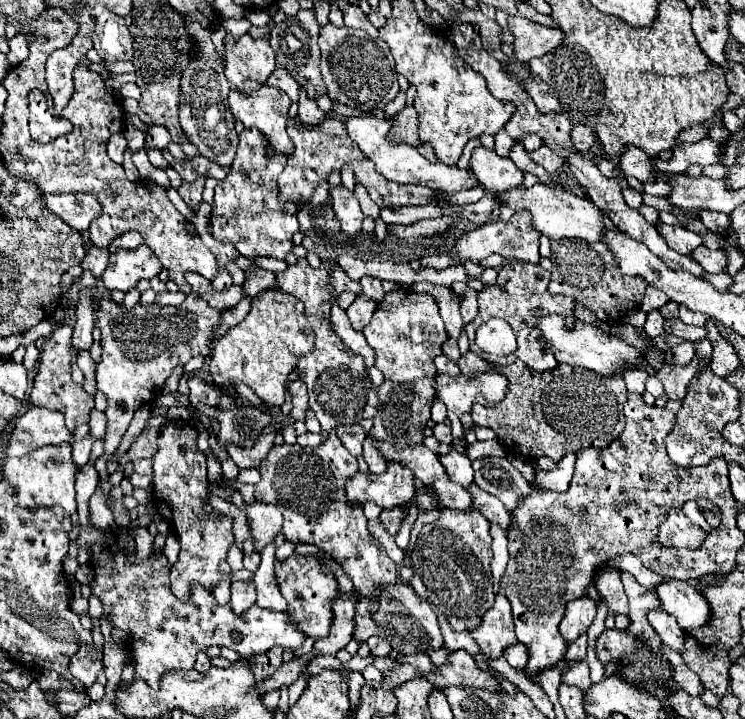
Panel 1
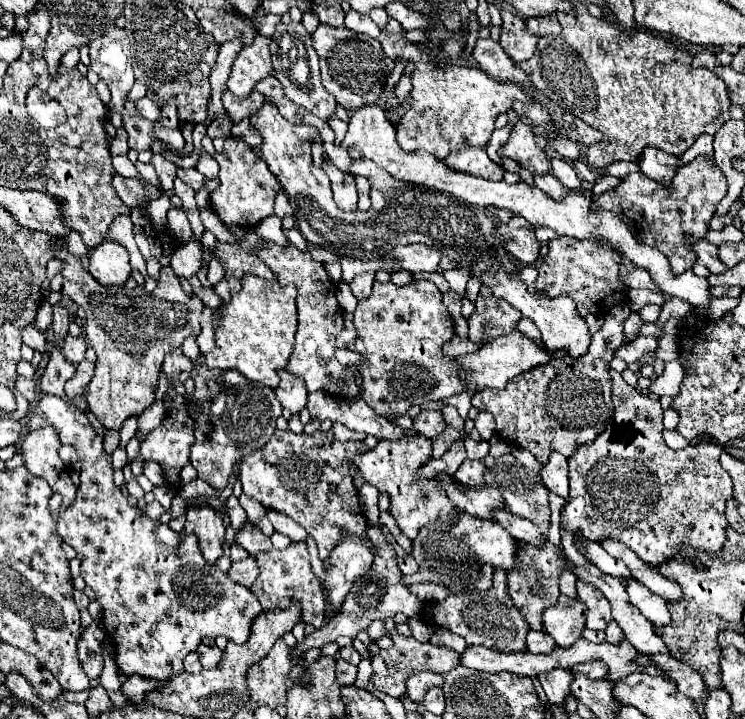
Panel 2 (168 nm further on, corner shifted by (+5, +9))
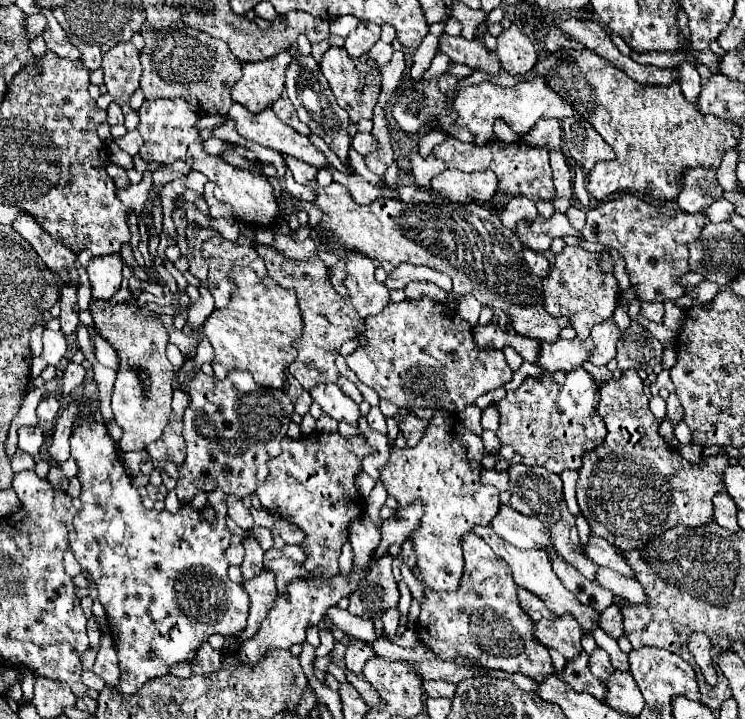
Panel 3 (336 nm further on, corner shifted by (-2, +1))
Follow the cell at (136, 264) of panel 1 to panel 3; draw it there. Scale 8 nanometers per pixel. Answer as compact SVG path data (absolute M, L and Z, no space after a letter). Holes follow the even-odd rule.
M120 253L106 255L106 257L92 257L86 271L90 277L94 299L110 299L120 289L122 267L124 267L124 261Z

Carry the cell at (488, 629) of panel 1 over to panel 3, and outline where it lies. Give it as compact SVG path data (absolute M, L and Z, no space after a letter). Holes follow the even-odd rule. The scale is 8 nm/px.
M476 533L462 537L462 549L466 565L456 591L438 593L424 585L422 611L414 625L418 639L442 661L464 657L466 663L476 663L484 669L524 673L536 681L554 675L548 649L534 639L534 623L518 603L518 585L512 579L510 567L494 555Z

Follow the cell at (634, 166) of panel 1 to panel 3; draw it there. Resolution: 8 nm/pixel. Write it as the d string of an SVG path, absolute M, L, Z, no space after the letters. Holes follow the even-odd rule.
M690 169L682 177L684 189L680 191L676 205L686 213L702 213L708 205L724 197L722 187L716 181L714 169Z

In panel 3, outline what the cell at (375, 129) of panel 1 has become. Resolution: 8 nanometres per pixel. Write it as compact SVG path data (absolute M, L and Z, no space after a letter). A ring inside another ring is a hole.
M358 133L352 137L352 147L360 153L360 155L368 155L372 151L376 151L376 141L372 137L372 133Z

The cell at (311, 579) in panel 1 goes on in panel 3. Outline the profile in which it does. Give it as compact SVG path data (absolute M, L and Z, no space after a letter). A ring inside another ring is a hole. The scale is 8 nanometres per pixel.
M286 545L284 549L268 549L264 553L264 567L274 571L276 587L280 593L286 591L286 583L298 577L308 577L310 573L302 567L306 553L300 545Z

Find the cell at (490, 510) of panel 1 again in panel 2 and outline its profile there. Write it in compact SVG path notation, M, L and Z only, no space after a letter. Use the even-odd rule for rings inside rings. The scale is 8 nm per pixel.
M503 511L503 513L495 513L495 521L499 521L515 539L525 539L529 543L537 543L537 539L541 539L541 531L539 527L535 527L531 521L523 519L523 517L517 517L509 511Z

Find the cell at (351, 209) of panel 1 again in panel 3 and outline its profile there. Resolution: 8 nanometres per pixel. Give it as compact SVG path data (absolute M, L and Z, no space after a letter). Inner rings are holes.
M232 103L228 117L234 119L236 131L248 141L256 141L264 147L282 151L282 153L296 157L296 159L300 159L308 165L314 165L314 167L328 165L326 157L308 141L308 137L296 133L292 127L282 123L274 115L272 109L262 111L258 115L252 115L246 107Z

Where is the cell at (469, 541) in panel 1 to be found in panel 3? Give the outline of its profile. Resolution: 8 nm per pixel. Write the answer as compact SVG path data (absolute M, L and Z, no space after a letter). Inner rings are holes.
M486 525L486 527L476 527L474 533L480 535L480 537L494 549L494 553L508 563L508 567L512 569L512 575L514 575L516 585L520 585L520 587L528 589L530 593L534 593L536 597L540 597L540 599L544 601L544 605L548 605L550 611L554 611L556 615L566 615L566 613L570 613L574 619L578 619L578 623L580 623L580 627L584 629L584 633L588 633L588 635L594 633L594 629L598 627L600 611L582 605L582 603L574 597L574 593L570 593L570 591L562 585L562 581L558 579L558 575L552 571L550 557L548 557L544 551L536 551L536 549L534 549L534 551L520 551L520 549L512 547L510 543L502 541L502 537L498 537L498 535L490 529L490 525Z

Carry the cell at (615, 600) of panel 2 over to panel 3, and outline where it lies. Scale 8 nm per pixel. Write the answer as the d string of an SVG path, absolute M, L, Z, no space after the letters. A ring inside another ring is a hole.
M522 463L512 465L510 469L510 491L512 491L512 499L510 505L528 517L538 517L546 527L550 527L550 535L552 535L552 543L558 549L558 553L570 563L574 565L586 579L594 581L594 575L598 571L598 565L594 565L590 559L586 559L580 551L580 541L578 541L578 533L576 533L576 517L568 511L566 501L564 501L564 493L562 493L562 479L560 475L554 475L542 467L526 467Z

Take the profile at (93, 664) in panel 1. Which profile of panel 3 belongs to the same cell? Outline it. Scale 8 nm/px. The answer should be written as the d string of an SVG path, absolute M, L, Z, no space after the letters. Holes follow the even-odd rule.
M82 671L82 683L84 683L86 687L96 689L96 691L102 691L104 685L106 685L106 683L104 683L96 673L92 673L92 671Z

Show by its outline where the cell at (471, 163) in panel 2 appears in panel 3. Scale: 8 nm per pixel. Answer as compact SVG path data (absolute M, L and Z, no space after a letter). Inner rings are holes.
M446 169L430 183L430 197L442 195L450 203L470 203L470 201L490 201L498 187L494 173L462 173L456 169Z

